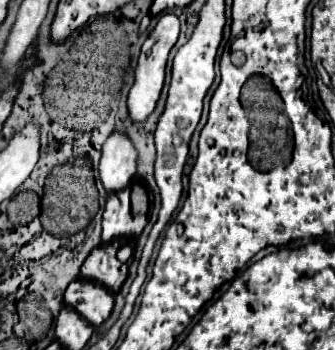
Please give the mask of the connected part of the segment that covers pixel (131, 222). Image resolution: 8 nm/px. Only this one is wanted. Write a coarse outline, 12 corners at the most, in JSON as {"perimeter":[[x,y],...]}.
{"perimeter":[[131,191],[107,197],[103,243],[139,237],[141,219],[131,215]]}

